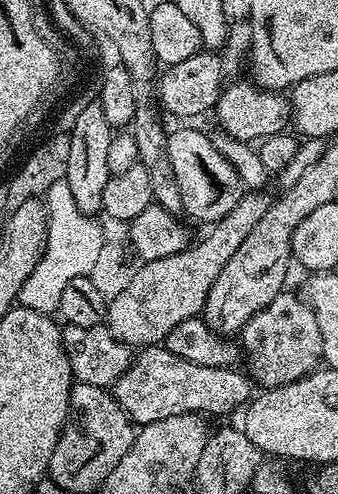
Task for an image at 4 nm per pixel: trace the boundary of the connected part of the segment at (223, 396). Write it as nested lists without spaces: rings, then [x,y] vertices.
[[[162,344],[146,346],[133,357],[130,368],[126,368],[113,384],[112,395],[137,427],[183,414],[228,414],[231,410],[239,411],[254,394],[251,377],[238,371],[236,368],[190,364],[190,360],[170,352]]]

